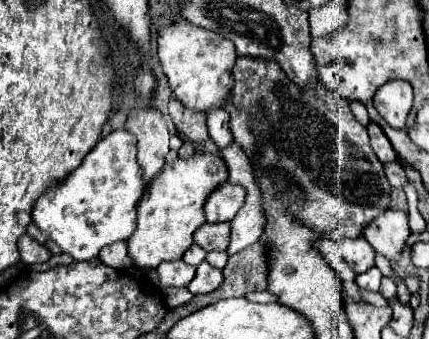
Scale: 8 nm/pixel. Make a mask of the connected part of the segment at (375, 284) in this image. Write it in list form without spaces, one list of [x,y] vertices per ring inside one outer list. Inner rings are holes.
[[[371,267],[369,271],[357,275],[357,277],[355,277],[355,283],[357,283],[361,289],[367,289],[367,291],[379,291],[381,271],[379,271],[377,267]]]

